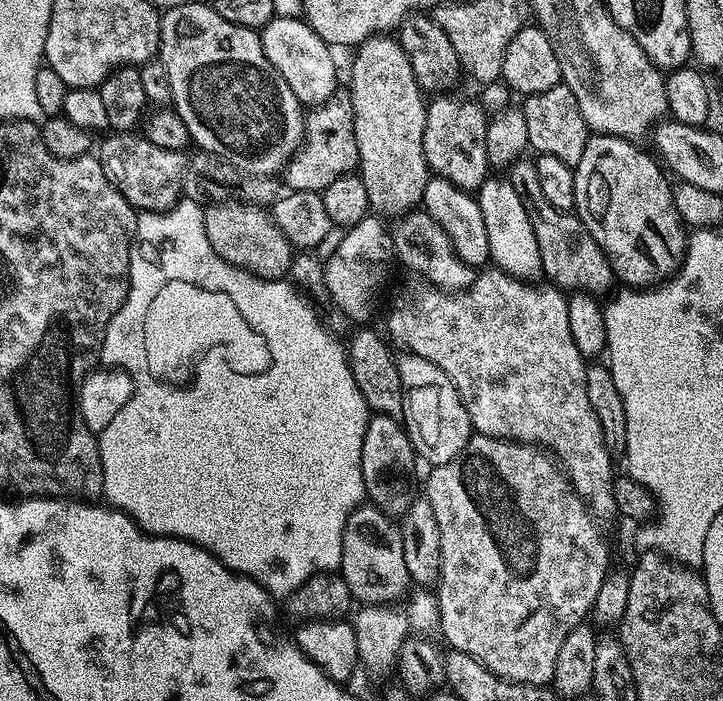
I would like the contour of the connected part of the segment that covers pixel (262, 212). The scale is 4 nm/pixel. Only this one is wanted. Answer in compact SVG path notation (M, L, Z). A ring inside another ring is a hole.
M237 200L212 202L204 208L204 225L210 246L226 262L264 280L282 280L291 273L293 246L269 209L259 208L257 204L240 204Z

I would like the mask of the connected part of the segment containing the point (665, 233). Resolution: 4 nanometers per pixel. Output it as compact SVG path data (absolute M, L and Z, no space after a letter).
M589 135L582 159L574 166L574 198L582 201L582 208L584 204L584 225L606 254L613 277L630 288L651 288L680 271L680 265L684 263L686 225L674 206L673 185L668 184L665 169L638 145L622 136Z

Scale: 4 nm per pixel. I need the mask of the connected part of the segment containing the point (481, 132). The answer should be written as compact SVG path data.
M436 94L427 101L426 134L422 140L426 162L435 175L475 193L489 179L490 165L486 154L486 130L490 119L479 99L463 100L453 94Z

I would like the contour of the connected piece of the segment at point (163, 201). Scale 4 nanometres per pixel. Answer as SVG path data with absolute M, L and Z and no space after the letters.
M113 131L104 141L98 144L98 159L101 166L106 170L106 178L123 194L133 208L140 212L169 212L173 206L184 196L184 179L188 173L187 151L166 150L162 146L154 146L154 142L147 140L142 134L135 131Z

